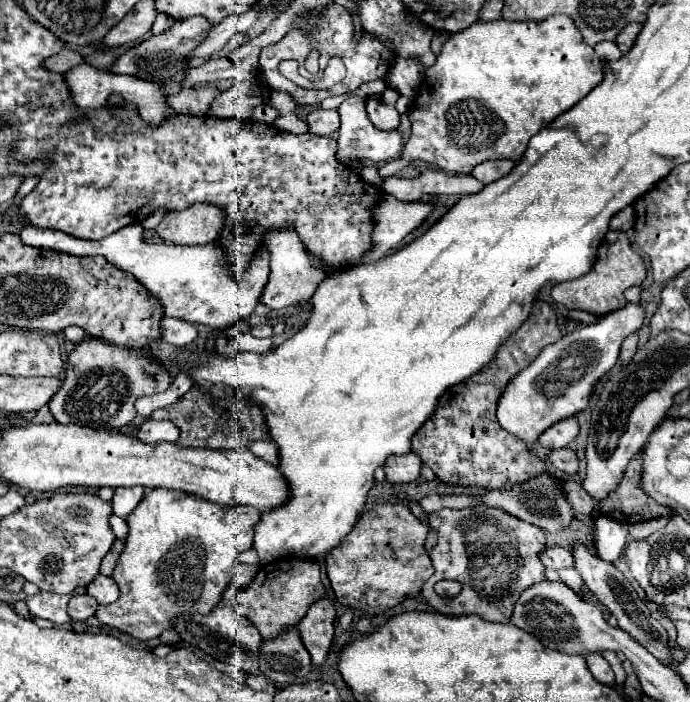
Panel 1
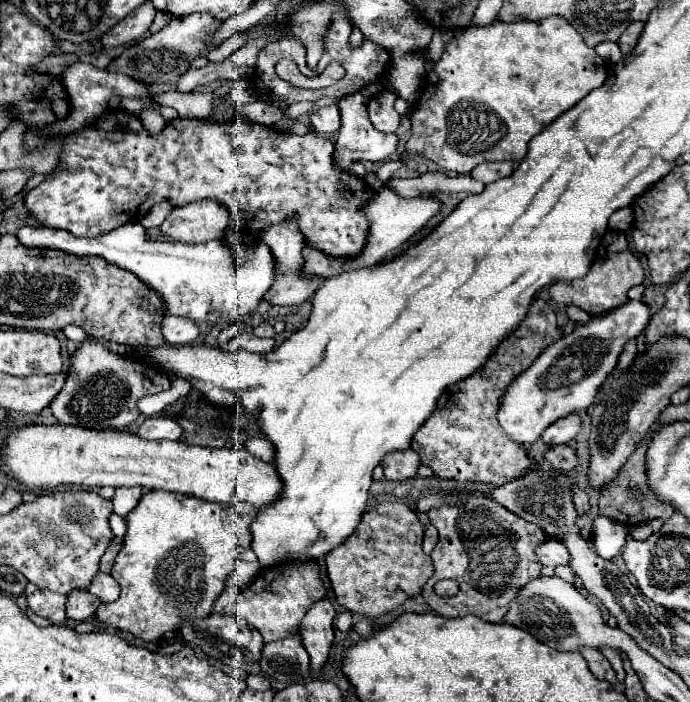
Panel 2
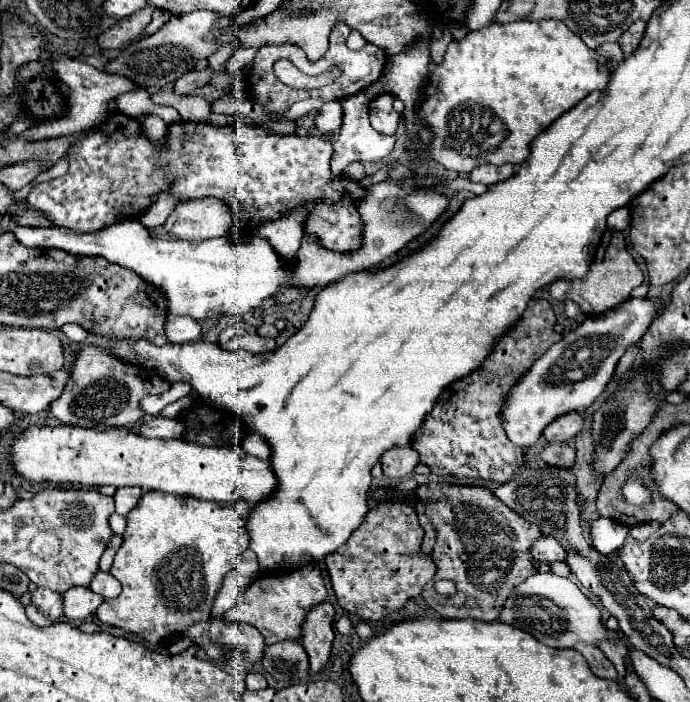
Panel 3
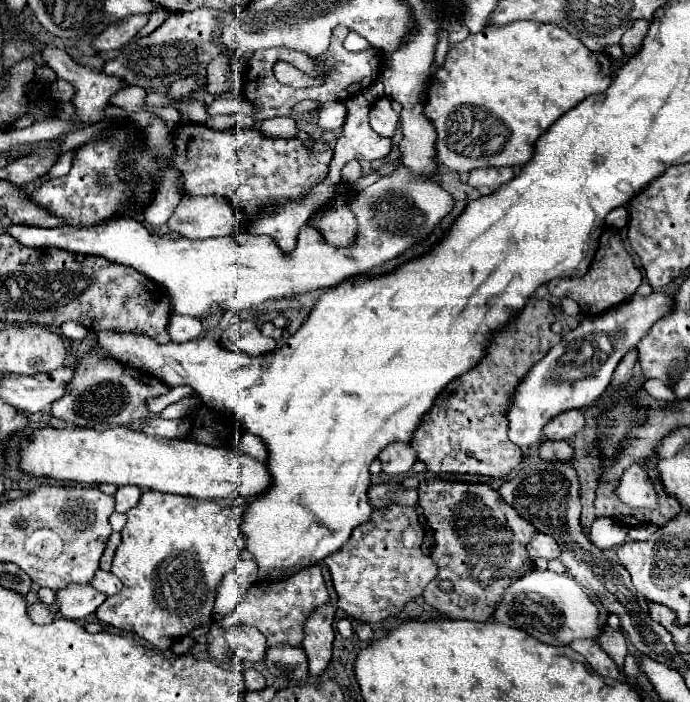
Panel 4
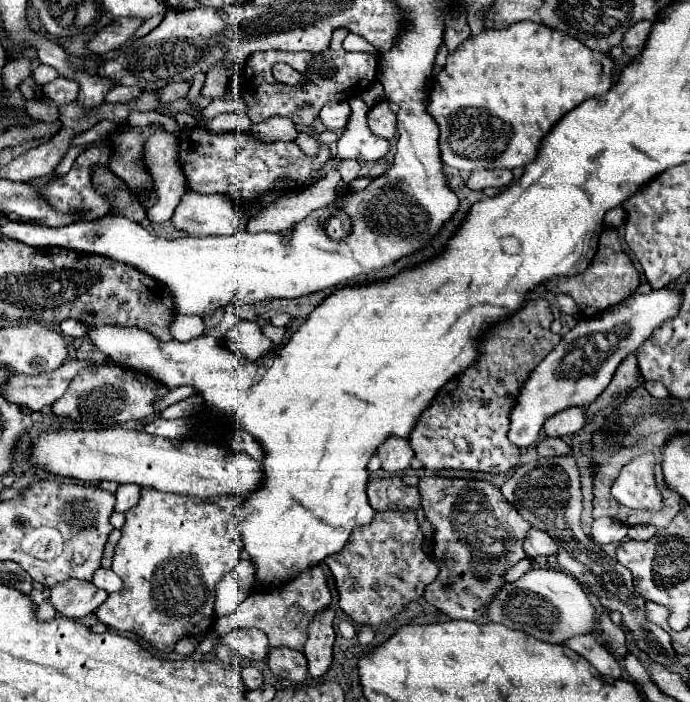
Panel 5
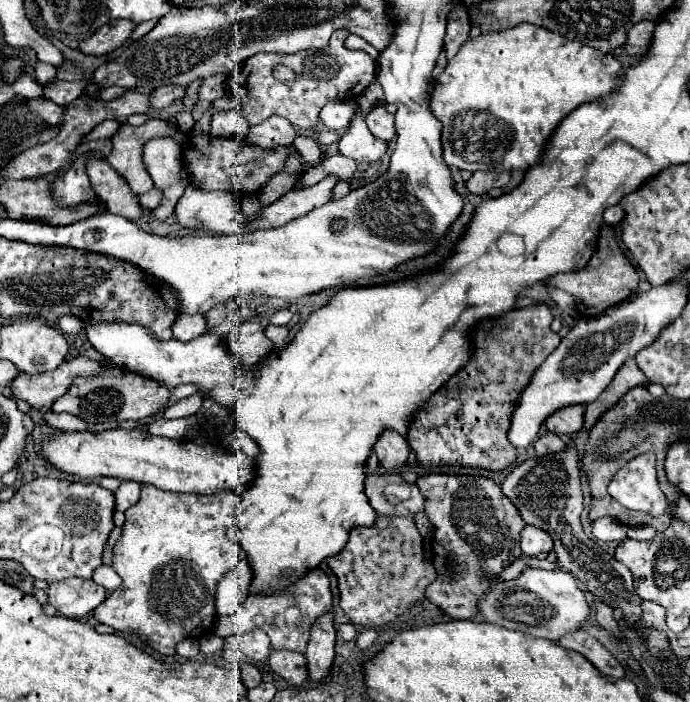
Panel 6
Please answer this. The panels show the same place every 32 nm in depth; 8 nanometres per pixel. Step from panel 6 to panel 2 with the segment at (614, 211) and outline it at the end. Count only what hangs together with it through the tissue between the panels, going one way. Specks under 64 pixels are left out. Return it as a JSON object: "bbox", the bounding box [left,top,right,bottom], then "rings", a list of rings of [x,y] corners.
{"bbox":[608,208,632,232],"rings":[[[620,208],[620,210],[616,210],[616,212],[610,216],[608,226],[610,226],[612,230],[622,230],[622,232],[626,232],[626,230],[632,226],[632,210],[630,210],[630,208]]]}

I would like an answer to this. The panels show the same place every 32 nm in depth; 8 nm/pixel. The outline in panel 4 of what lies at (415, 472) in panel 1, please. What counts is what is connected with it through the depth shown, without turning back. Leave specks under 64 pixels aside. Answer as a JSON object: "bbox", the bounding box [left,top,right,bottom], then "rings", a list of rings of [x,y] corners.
{"bbox":[378,442,416,476],"rings":[[[392,442],[392,444],[388,444],[388,448],[382,448],[378,458],[380,458],[382,470],[386,474],[398,476],[398,474],[404,474],[412,468],[412,464],[416,460],[416,452],[410,448],[410,444]]]}

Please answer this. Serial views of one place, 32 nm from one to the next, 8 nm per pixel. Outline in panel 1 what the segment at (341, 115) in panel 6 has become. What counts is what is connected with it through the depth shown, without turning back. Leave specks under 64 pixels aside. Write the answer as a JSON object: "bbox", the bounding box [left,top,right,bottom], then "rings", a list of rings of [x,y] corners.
{"bbox":[308,108,340,136],"rings":[[[316,108],[308,114],[308,126],[312,134],[318,136],[330,136],[340,128],[340,118],[336,108],[332,110],[324,110],[324,108]]]}

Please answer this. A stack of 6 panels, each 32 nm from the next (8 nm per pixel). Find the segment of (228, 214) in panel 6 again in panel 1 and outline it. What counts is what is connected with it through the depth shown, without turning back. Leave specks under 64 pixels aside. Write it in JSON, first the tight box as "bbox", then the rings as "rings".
{"bbox":[156,204,224,244],"rings":[[[192,204],[192,208],[184,212],[168,212],[166,218],[156,226],[156,232],[162,240],[174,244],[208,244],[220,236],[220,228],[224,226],[224,212],[214,204]]]}

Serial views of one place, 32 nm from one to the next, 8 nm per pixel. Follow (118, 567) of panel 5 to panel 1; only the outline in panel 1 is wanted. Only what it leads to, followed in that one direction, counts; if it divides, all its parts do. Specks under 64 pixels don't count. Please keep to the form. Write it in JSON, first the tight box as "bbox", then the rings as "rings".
{"bbox":[96,488,260,640],"rings":[[[154,488],[154,490],[148,490],[144,494],[144,498],[140,500],[140,504],[132,510],[132,516],[128,516],[128,536],[126,536],[126,546],[118,558],[118,564],[114,568],[114,574],[112,578],[116,580],[116,584],[120,586],[120,598],[112,604],[106,604],[106,606],[98,606],[96,610],[96,618],[106,624],[106,626],[112,626],[112,628],[118,628],[120,632],[126,632],[126,634],[132,634],[134,638],[138,640],[152,640],[152,638],[158,638],[164,630],[170,630],[172,628],[172,622],[178,614],[208,614],[218,602],[220,602],[220,596],[232,576],[232,570],[234,570],[234,562],[238,558],[240,552],[244,550],[250,550],[252,548],[252,538],[254,538],[254,524],[260,520],[260,510],[256,508],[246,508],[246,506],[220,506],[216,502],[208,502],[204,498],[196,498],[192,494],[186,494],[186,492],[176,492],[176,490],[164,490],[164,488]]]}

